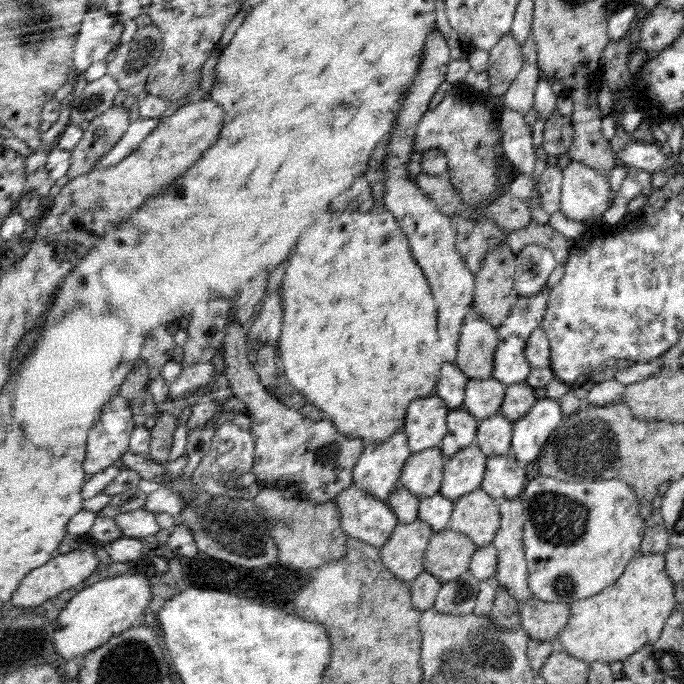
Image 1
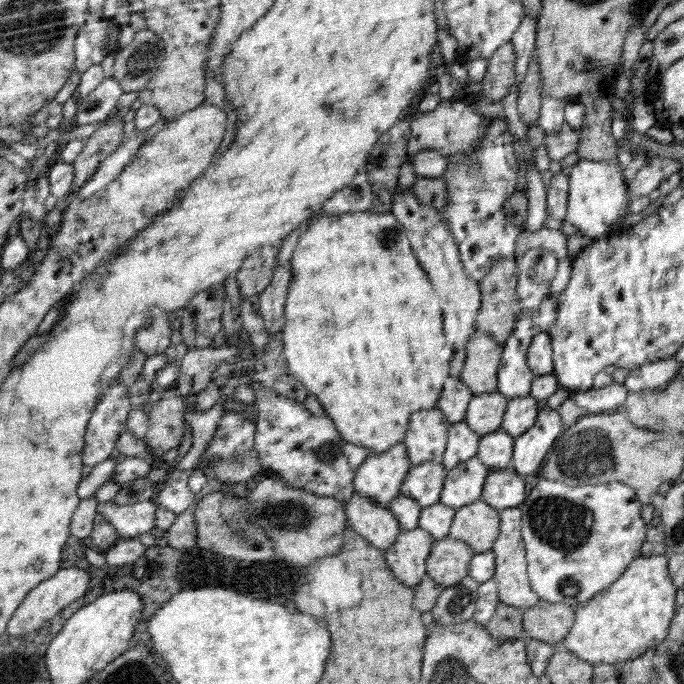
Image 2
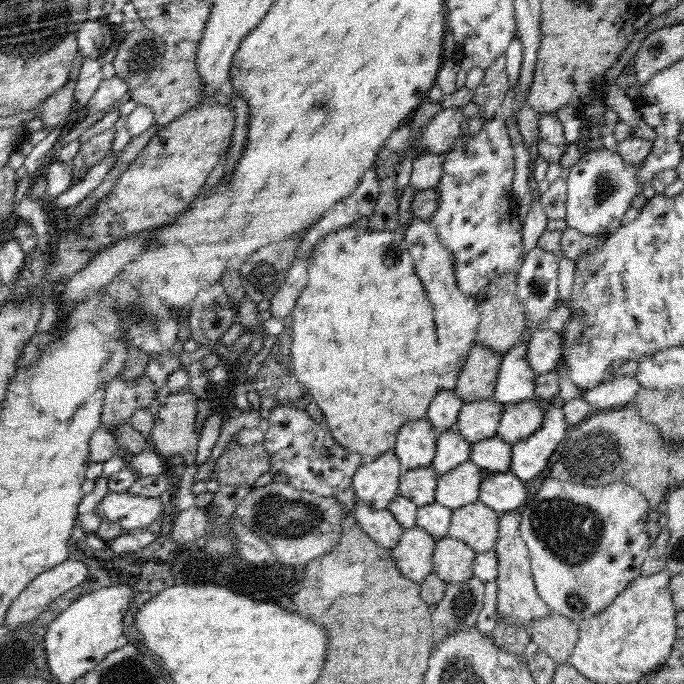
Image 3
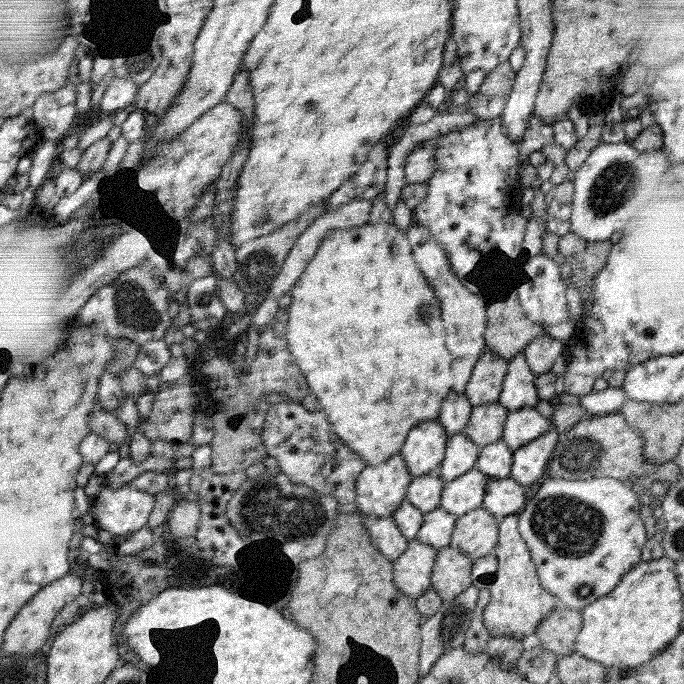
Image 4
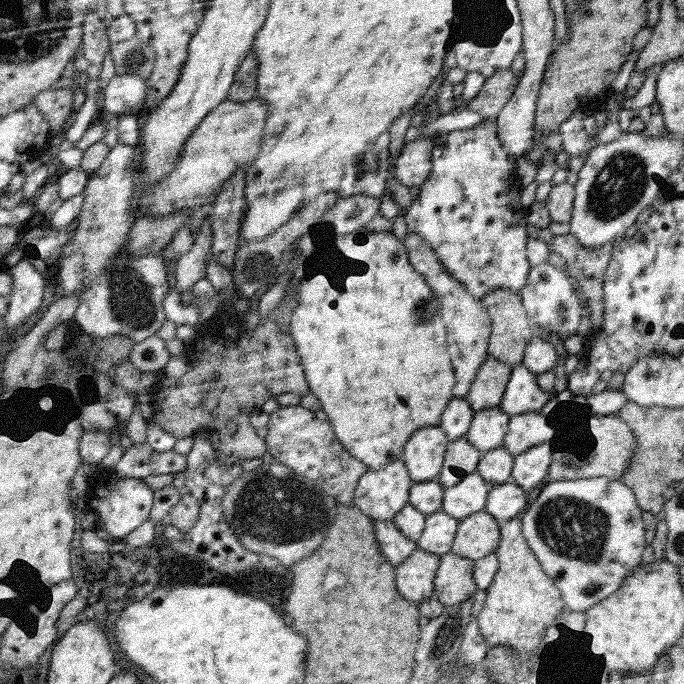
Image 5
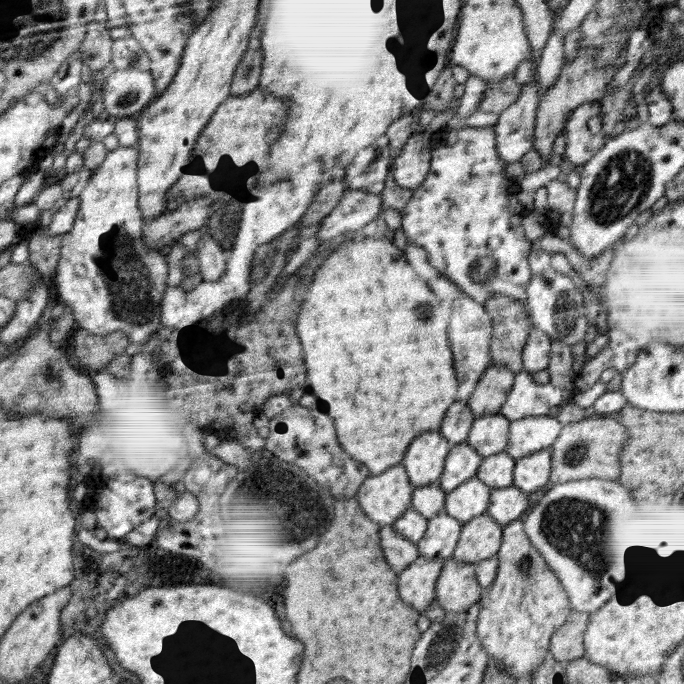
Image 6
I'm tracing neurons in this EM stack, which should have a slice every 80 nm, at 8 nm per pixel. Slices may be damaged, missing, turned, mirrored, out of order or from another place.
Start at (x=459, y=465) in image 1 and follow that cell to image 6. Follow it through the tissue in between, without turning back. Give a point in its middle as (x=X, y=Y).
(x=471, y=500)

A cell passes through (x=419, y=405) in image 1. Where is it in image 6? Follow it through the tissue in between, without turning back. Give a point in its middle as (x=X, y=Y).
(x=427, y=456)

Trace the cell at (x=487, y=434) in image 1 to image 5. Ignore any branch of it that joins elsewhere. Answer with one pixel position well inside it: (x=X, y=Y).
(x=497, y=466)

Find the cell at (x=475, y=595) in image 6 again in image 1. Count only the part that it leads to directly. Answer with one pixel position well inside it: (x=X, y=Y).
(x=450, y=554)

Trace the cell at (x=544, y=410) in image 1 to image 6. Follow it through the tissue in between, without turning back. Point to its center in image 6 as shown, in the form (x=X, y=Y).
(x=532, y=473)

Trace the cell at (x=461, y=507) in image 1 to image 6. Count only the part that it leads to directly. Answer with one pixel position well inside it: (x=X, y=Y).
(x=481, y=538)

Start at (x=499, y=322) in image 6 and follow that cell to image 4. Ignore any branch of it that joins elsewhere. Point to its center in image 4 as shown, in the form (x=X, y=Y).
(x=510, y=331)

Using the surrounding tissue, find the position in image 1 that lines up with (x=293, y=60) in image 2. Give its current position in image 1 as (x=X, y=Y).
(x=297, y=51)

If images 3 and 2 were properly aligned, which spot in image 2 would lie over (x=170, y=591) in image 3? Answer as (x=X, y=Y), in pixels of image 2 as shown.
(x=170, y=596)

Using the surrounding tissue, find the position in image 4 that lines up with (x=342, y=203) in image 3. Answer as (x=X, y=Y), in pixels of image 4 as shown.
(x=338, y=193)

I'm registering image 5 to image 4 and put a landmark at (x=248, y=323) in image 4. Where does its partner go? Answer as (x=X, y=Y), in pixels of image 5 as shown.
(x=248, y=323)

